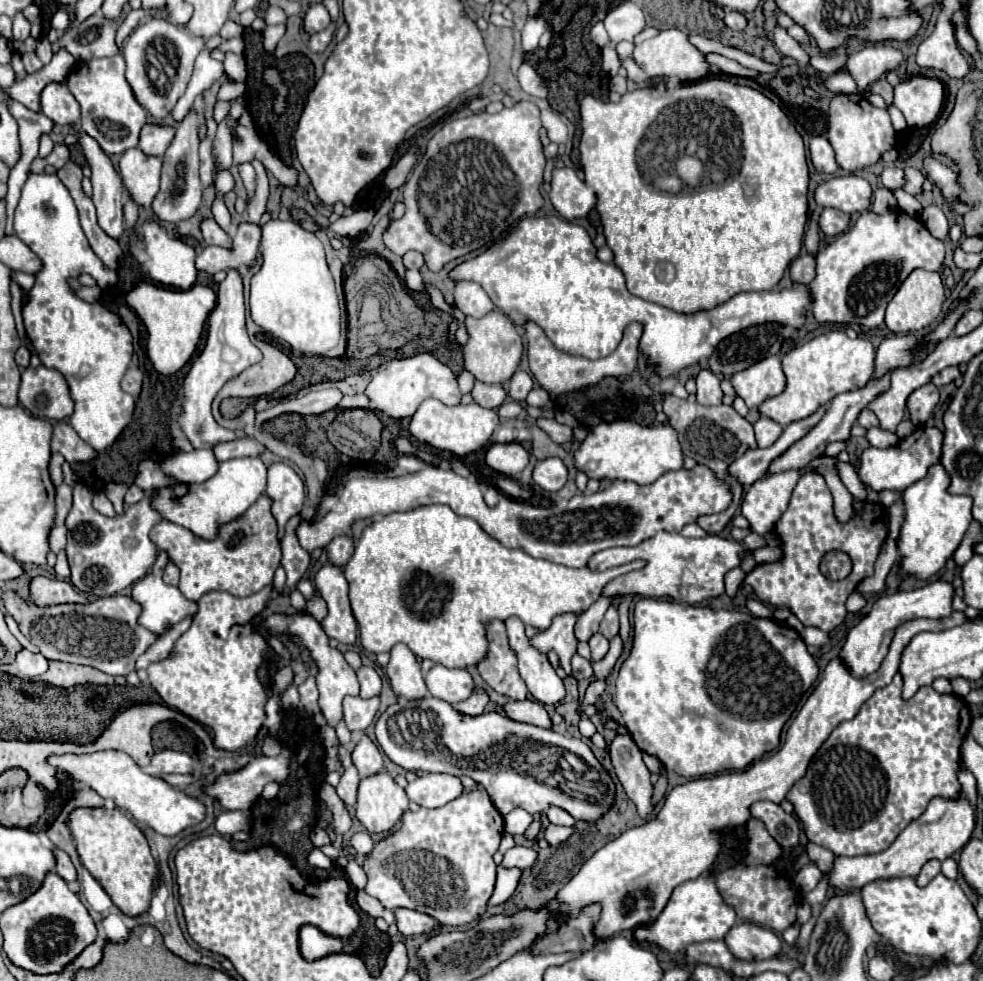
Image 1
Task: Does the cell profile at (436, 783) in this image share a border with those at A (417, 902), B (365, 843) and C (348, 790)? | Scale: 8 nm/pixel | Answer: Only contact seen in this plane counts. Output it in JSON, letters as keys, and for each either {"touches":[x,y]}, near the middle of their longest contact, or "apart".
{"A":{"touches":[444,804]},"B":"apart","C":"apart"}

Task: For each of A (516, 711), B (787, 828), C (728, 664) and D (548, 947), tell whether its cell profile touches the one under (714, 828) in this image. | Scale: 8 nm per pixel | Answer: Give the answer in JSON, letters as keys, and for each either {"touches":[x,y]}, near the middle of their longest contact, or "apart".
{"A":"apart","B":{"touches":[759,801]},"C":{"touches":[735,770]},"D":{"touches":[595,921]}}

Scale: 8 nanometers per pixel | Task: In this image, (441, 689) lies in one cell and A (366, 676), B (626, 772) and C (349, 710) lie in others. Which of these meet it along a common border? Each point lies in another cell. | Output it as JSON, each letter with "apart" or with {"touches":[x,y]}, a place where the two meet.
{"A":"apart","B":"apart","C":"apart"}

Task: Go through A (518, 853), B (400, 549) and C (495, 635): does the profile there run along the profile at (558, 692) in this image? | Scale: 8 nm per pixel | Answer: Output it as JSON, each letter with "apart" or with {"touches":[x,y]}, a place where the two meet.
{"A":"apart","B":{"touches":[517,618]},"C":{"touches":[516,659]}}

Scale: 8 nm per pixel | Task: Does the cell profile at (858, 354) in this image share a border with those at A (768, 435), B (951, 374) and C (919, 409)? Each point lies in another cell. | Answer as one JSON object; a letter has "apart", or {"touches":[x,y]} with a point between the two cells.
{"A":{"touches":[773,420]},"B":"apart","C":"apart"}

